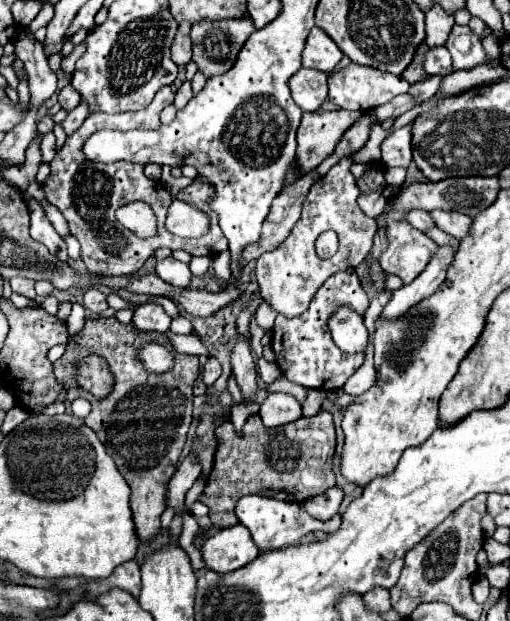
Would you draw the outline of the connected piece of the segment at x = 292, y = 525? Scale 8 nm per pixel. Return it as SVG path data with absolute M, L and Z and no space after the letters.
M258 494L242 496L238 500L238 504L236 504L236 516L250 530L254 542L258 544L258 548L262 552L278 550L278 548L284 548L284 546L292 546L302 536L306 536L306 534L310 534L314 530L322 530L322 532L330 534L330 532L336 532L338 526L340 526L340 514L334 514L334 518L322 522L318 518L312 518L308 512L304 512L300 504L284 502L284 500L274 500L274 498L258 496Z

